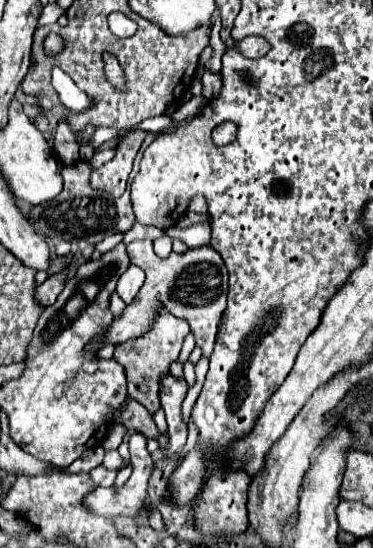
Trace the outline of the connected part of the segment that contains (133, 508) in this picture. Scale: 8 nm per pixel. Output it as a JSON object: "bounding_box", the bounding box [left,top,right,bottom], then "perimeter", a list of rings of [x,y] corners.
{"bounding_box":[83,432,155,520],"perimeter":[[[135,432],[129,436],[129,452],[131,452],[131,466],[133,466],[133,474],[131,478],[127,480],[127,484],[119,490],[115,488],[97,488],[93,492],[89,492],[85,498],[83,498],[83,504],[89,512],[97,514],[97,516],[103,516],[103,518],[109,518],[109,520],[127,520],[127,518],[133,518],[137,514],[137,510],[143,506],[143,502],[147,500],[147,490],[149,490],[149,478],[151,478],[151,472],[155,470],[155,462],[147,450],[147,438],[141,434],[141,432]]]}

